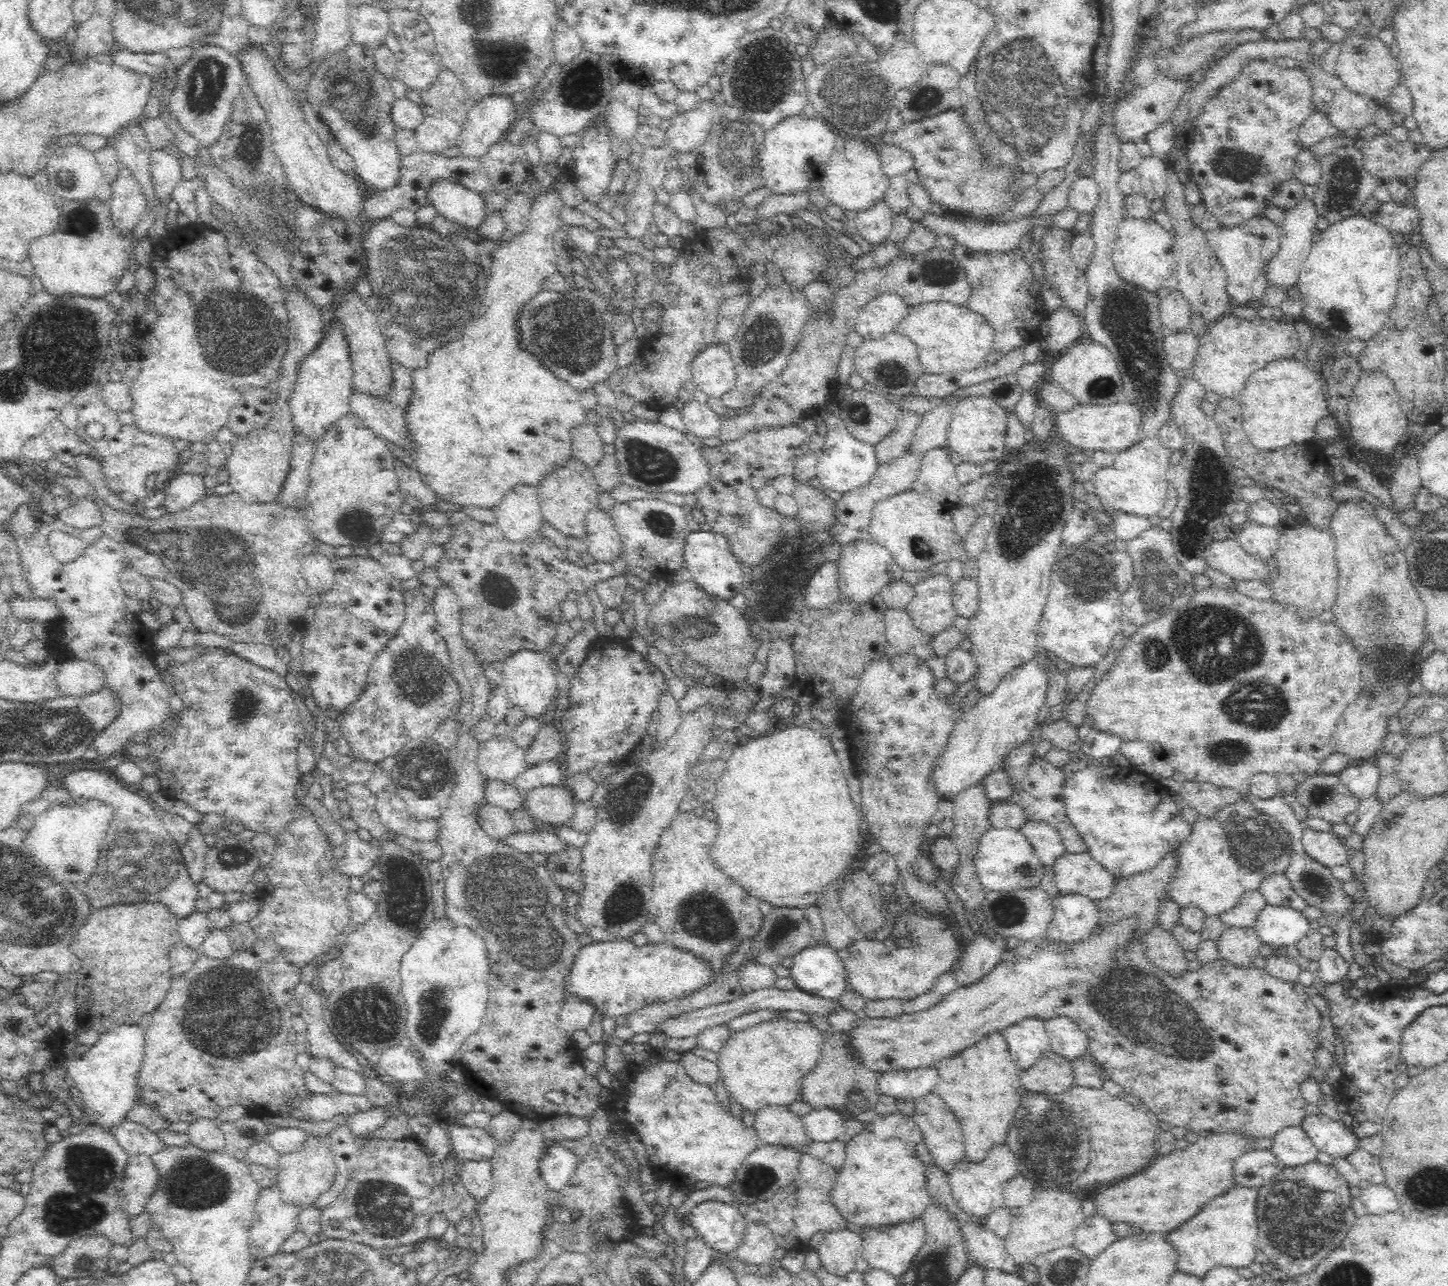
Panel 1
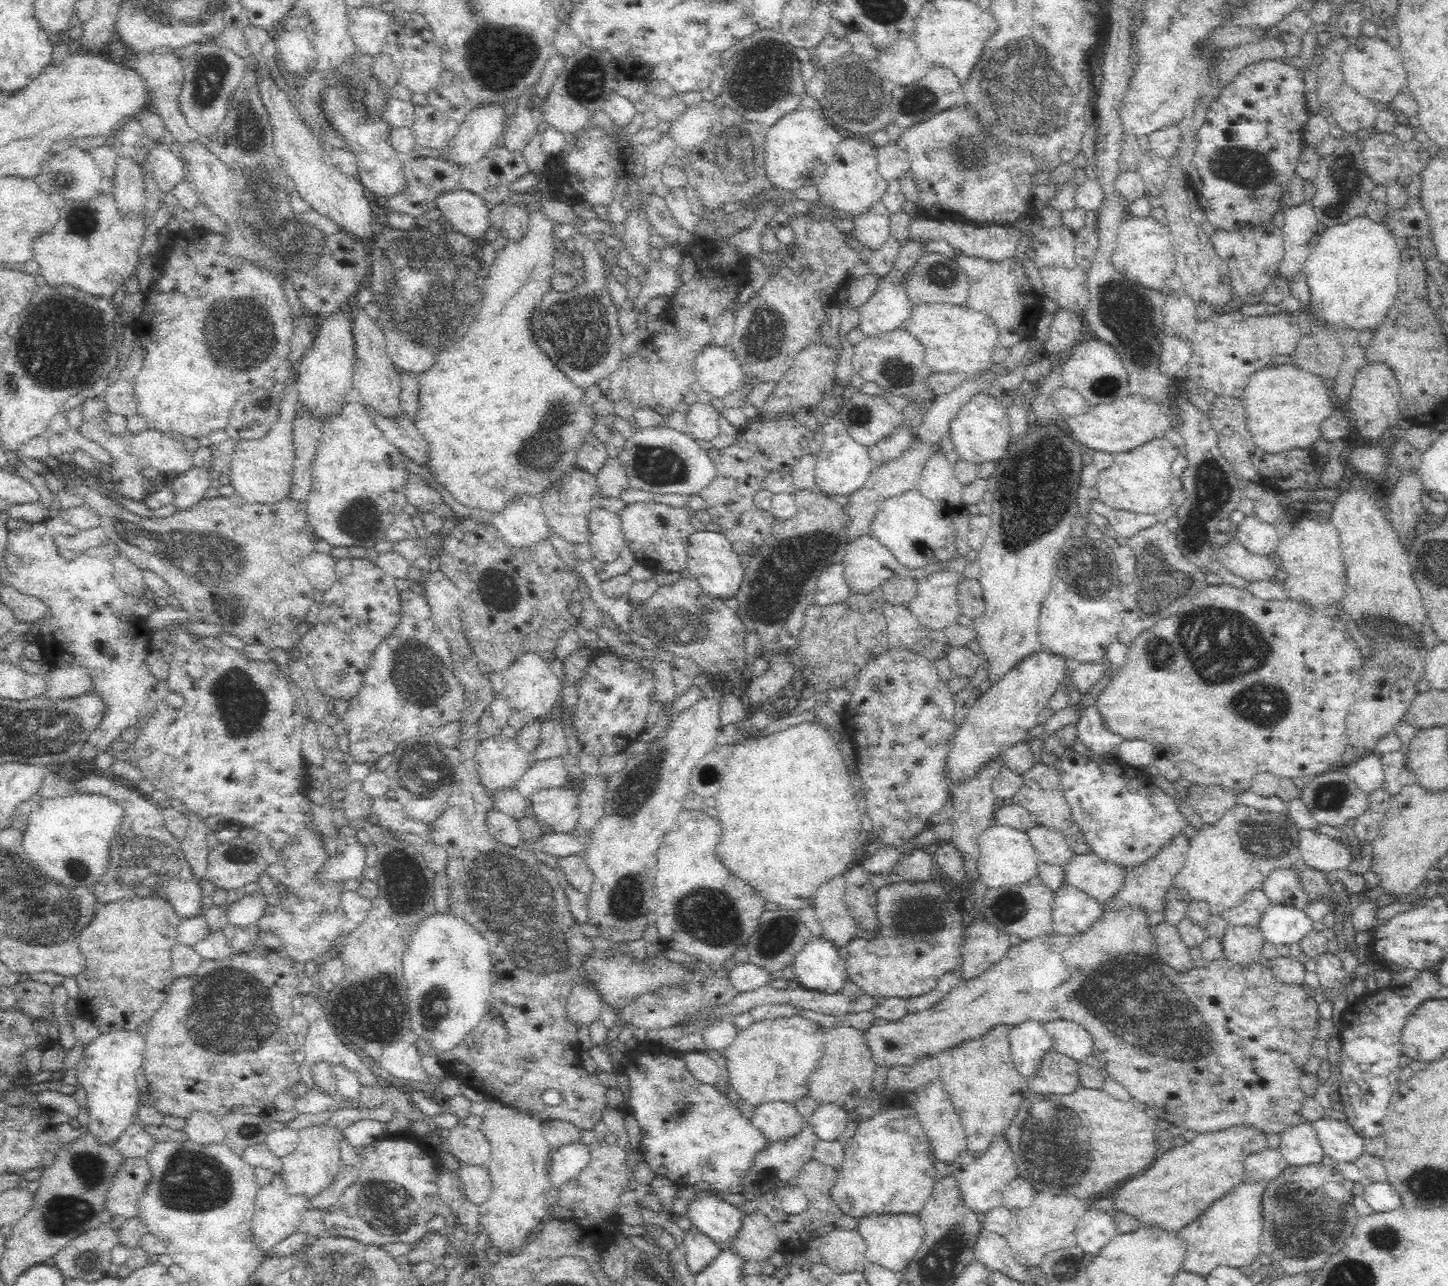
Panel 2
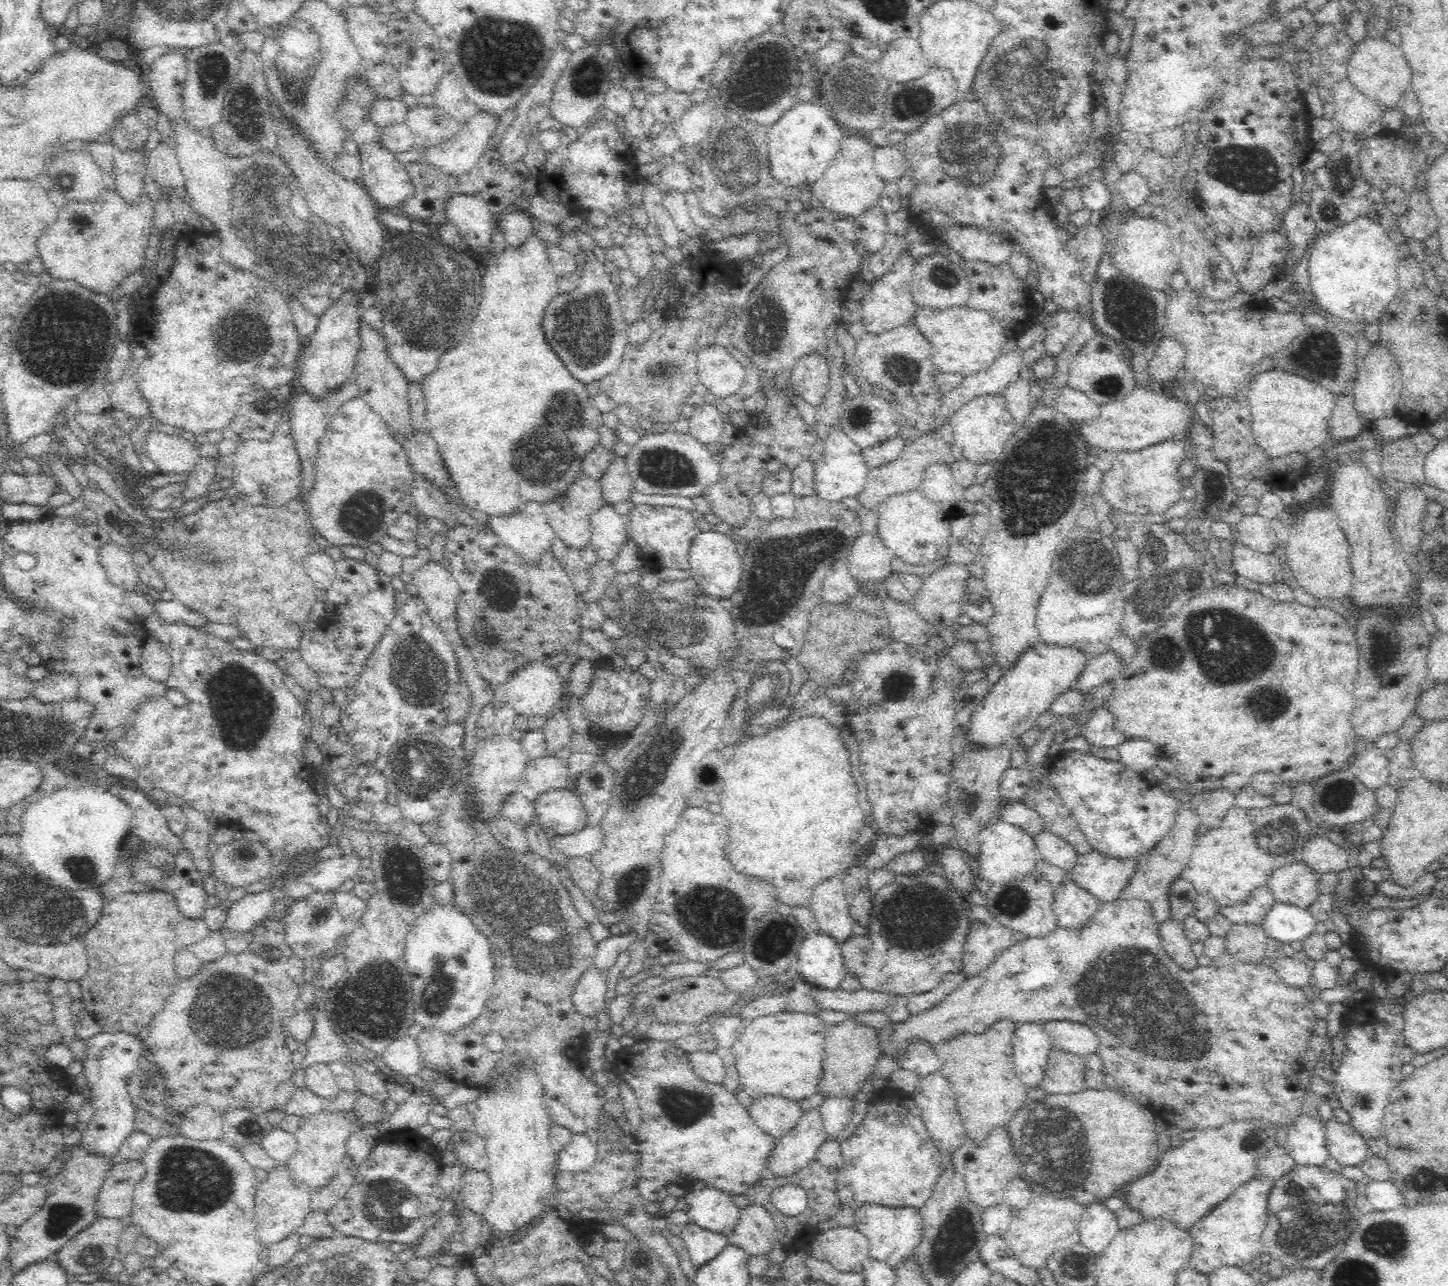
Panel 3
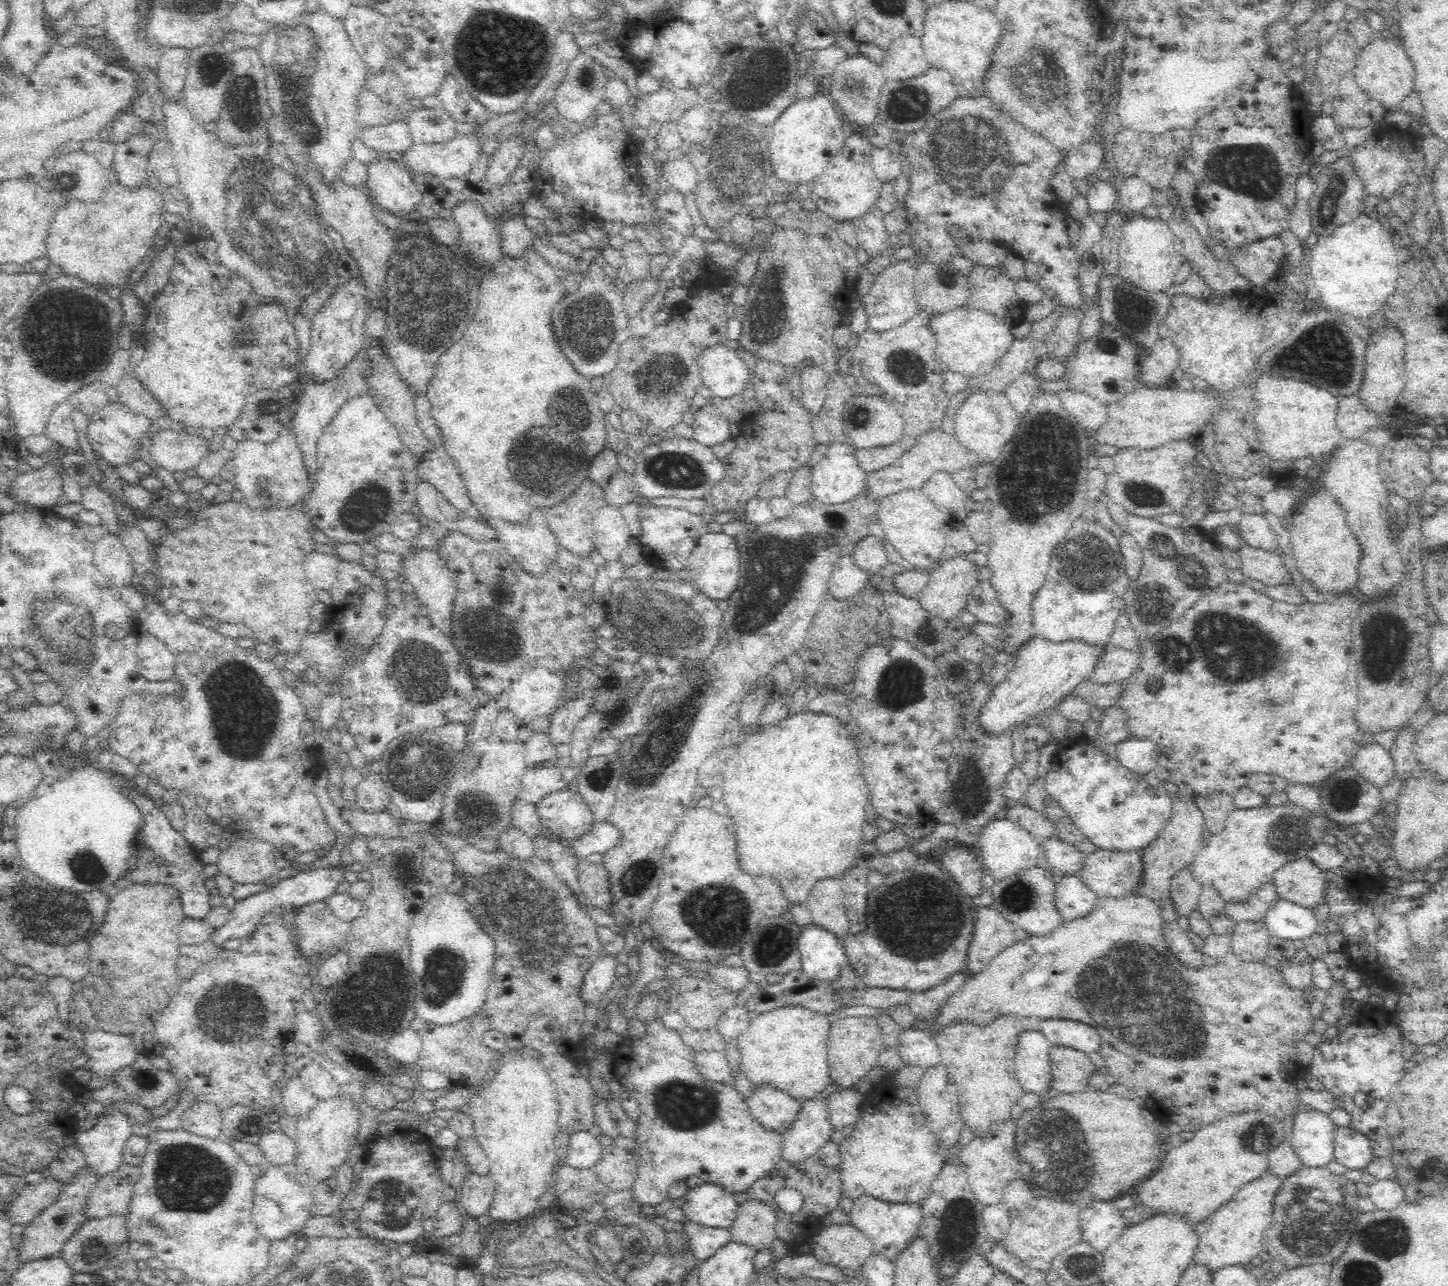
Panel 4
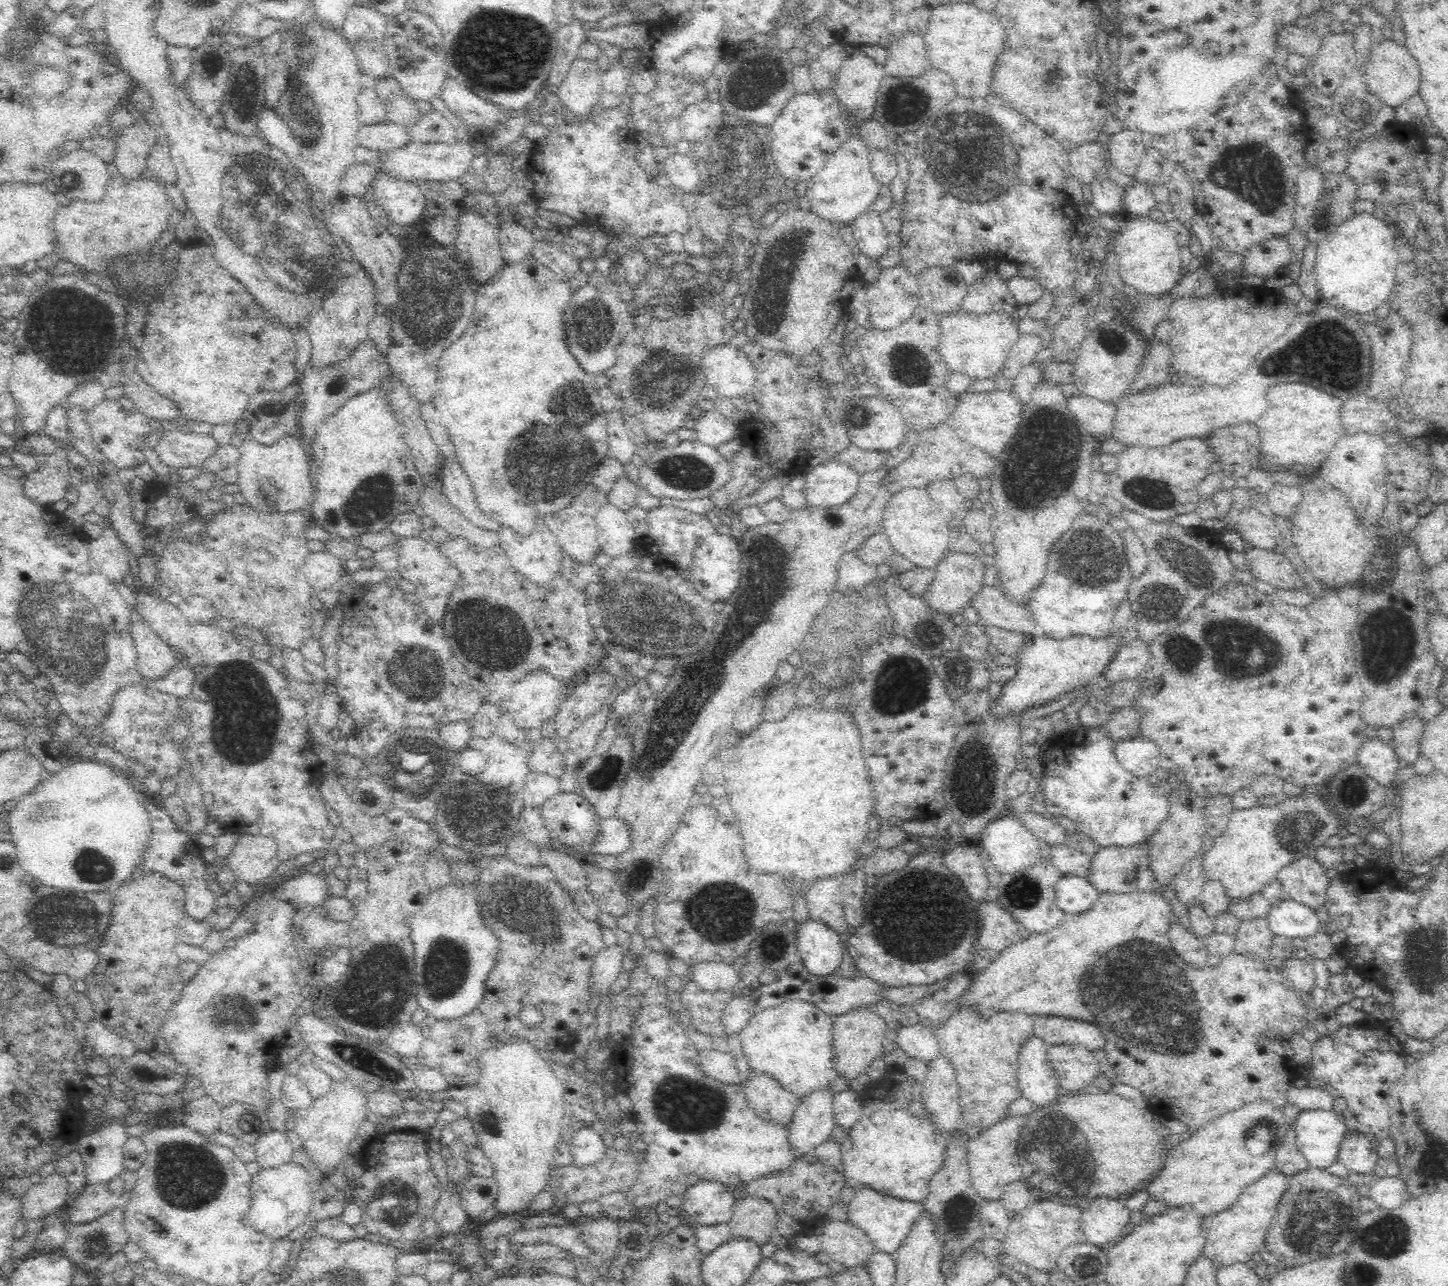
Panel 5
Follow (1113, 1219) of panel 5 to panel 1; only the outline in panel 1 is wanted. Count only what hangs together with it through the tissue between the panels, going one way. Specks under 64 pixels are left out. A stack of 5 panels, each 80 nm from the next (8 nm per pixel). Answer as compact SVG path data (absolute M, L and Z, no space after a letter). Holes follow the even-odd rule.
M1097 1211L1094 1214L1084 1218L1080 1226L1076 1228L1076 1238L1073 1242L1074 1247L1090 1260L1099 1256L1099 1254L1116 1240L1116 1233L1112 1229L1113 1222L1100 1215Z

